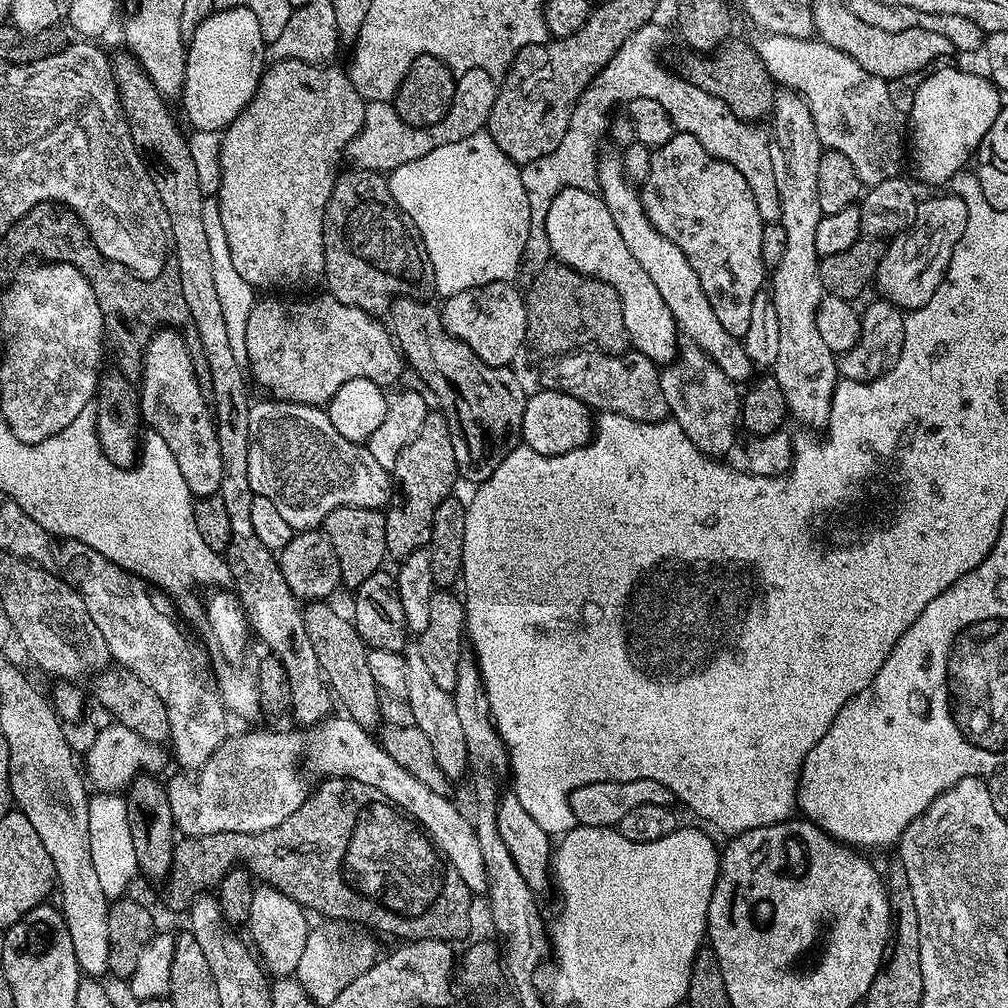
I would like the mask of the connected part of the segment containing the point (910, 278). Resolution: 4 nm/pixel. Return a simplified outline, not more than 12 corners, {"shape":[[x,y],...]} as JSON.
{"shape":[[921,199],[887,245],[879,295],[926,306],[966,230],[966,202]]}

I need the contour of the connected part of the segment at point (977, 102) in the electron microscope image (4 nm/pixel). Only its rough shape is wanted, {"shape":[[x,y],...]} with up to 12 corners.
{"shape":[[931,71],[908,113],[916,176],[947,185],[1004,102],[985,75]]}

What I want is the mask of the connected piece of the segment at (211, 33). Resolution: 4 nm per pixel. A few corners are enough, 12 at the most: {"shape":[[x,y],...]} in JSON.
{"shape":[[249,8],[186,44],[184,112],[223,133],[254,98],[266,41]]}

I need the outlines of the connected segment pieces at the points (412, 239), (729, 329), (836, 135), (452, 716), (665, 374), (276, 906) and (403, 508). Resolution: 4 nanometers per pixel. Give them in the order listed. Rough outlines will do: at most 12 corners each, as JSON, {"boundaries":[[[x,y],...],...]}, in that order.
{"boundaries":[[[381,173],[337,175],[323,283],[387,313],[431,297],[434,266]],[[685,132],[640,192],[726,334],[766,284],[750,182]],[[759,37],[861,185],[900,176],[888,81],[819,38]],[[419,643],[405,647],[411,723],[449,781],[469,775],[452,694]],[[691,342],[660,368],[671,419],[709,458],[736,444],[741,389]],[[253,891],[246,925],[273,977],[295,973],[310,931],[294,898]],[[429,411],[390,470],[388,556],[427,549],[458,481],[444,413]]]}

